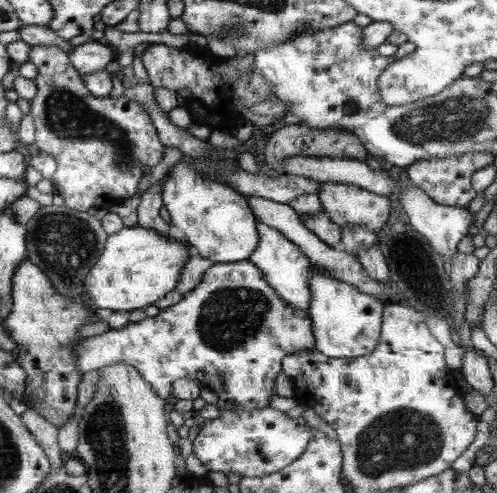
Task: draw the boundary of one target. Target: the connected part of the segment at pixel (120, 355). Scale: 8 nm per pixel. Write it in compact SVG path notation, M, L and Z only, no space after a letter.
M251 260L236 261L235 263L217 263L215 262L201 277L201 283L186 293L175 304L171 305L167 309L160 310L160 312L154 317L147 316L140 322L130 322L121 329L110 329L107 332L100 335L83 338L73 344L73 352L75 352L75 358L77 358L77 370L81 371L81 374L89 373L89 371L99 370L103 367L109 367L109 365L115 365L115 363L125 363L131 367L135 367L146 383L151 385L156 395L159 395L162 399L168 399L171 397L171 384L179 379L191 379L197 381L197 384L201 388L206 387L210 389L217 397L219 402L216 403L219 410L227 411L251 411L257 409L257 407L265 407L270 405L269 400L271 396L275 396L275 379L282 373L282 361L285 357L293 355L302 350L312 350L315 346L315 336L312 328L311 318L308 316L307 310L294 310L294 307L288 306L285 300L281 299L280 295L277 295L274 287L271 287L263 274L260 267L257 267Z

